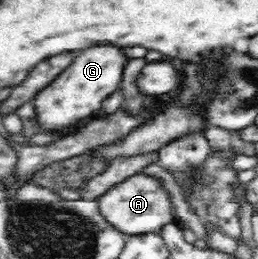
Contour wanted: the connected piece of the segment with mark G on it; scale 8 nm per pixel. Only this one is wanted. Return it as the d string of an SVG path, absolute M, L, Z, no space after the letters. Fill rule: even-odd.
M92 45L81 50L72 64L62 70L49 86L36 94L32 101L41 133L58 133L58 130L68 128L100 110L101 103L121 86L123 67L127 60L123 49L114 45Z

